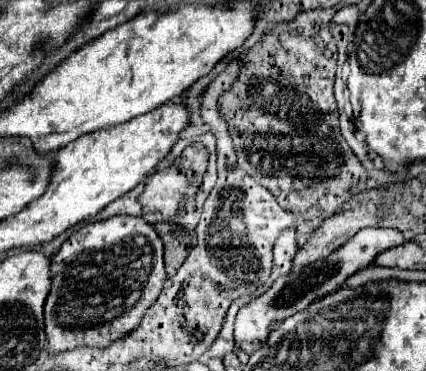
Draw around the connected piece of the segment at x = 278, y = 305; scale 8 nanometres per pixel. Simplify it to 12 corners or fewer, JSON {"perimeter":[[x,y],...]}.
{"perimeter":[[363,229],[329,257],[279,277],[239,309],[235,353],[253,355],[269,327],[337,291],[403,243]]}

